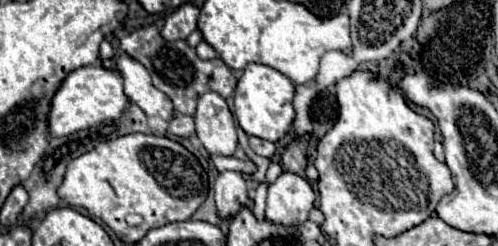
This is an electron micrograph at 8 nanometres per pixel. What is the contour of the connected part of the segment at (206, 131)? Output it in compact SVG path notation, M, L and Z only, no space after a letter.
M206 92L198 98L194 120L196 120L196 134L210 154L222 154L222 156L234 154L238 146L234 116L226 100L218 92Z

